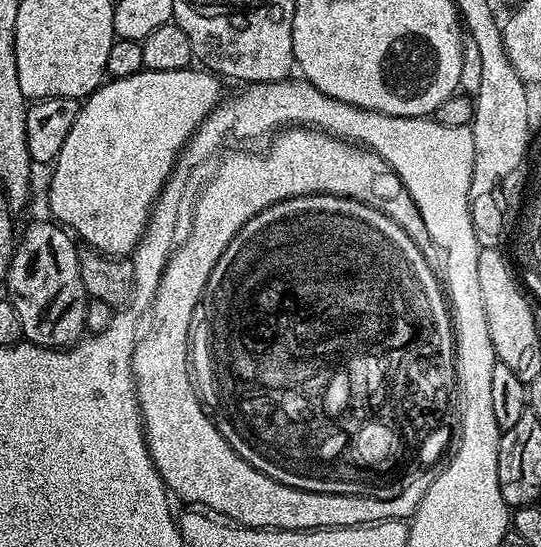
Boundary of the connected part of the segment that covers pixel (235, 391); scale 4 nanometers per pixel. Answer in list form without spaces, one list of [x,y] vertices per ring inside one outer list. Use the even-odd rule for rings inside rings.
[[[293,196],[253,216],[232,238],[220,262],[216,262],[190,323],[190,370],[194,391],[228,446],[257,472],[296,490],[343,494],[361,490],[366,494],[378,494],[381,488],[392,487],[417,462],[418,456],[425,454],[426,447],[437,442],[438,435],[446,428],[450,408],[452,412],[452,393],[456,388],[454,325],[443,285],[435,269],[434,272],[430,269],[430,263],[396,222],[347,196]],[[376,374],[386,374],[388,402],[374,402],[370,394],[368,380],[380,378]]]

